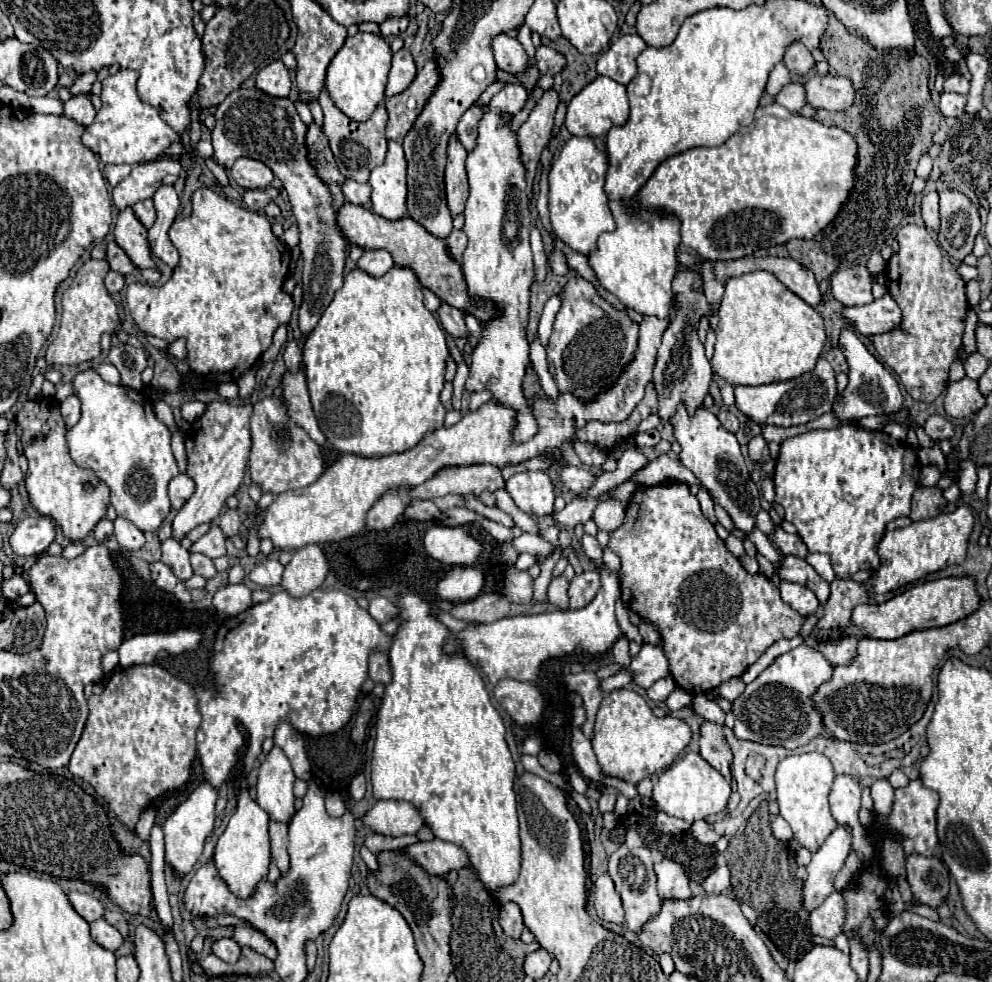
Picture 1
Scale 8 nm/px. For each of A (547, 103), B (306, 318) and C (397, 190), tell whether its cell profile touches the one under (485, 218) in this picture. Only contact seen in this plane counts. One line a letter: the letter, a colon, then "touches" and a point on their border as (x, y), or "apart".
A: touches (523, 165)
B: apart
C: apart

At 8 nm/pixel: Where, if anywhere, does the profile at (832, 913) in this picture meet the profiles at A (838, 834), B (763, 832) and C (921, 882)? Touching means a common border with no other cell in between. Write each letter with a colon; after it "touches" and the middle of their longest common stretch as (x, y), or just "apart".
A: touches (821, 903)
B: touches (809, 925)
C: apart

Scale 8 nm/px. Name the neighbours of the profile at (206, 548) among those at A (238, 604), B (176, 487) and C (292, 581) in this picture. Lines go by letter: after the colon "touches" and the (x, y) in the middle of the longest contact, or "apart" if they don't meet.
A: apart
B: apart
C: apart

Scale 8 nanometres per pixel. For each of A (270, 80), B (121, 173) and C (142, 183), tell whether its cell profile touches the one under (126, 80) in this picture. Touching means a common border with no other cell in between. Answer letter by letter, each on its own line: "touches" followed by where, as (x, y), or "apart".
A: apart
B: touches (117, 163)
C: touches (146, 161)

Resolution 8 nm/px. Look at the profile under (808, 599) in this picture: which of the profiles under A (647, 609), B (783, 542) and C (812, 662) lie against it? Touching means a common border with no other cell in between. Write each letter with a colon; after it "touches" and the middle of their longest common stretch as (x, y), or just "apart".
A: touches (788, 604)
B: apart
C: apart

